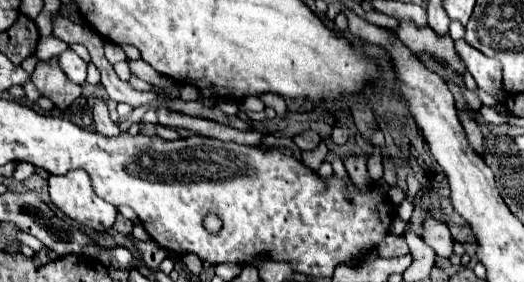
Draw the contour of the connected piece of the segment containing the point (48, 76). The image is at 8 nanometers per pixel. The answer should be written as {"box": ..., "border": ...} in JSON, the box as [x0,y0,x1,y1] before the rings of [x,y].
{"box":[32,57,82,111],"border":[[[52,57],[50,61],[38,63],[32,73],[32,83],[40,91],[42,97],[48,97],[56,109],[66,111],[78,97],[82,87],[74,85],[62,69],[58,69],[58,59]]]}

